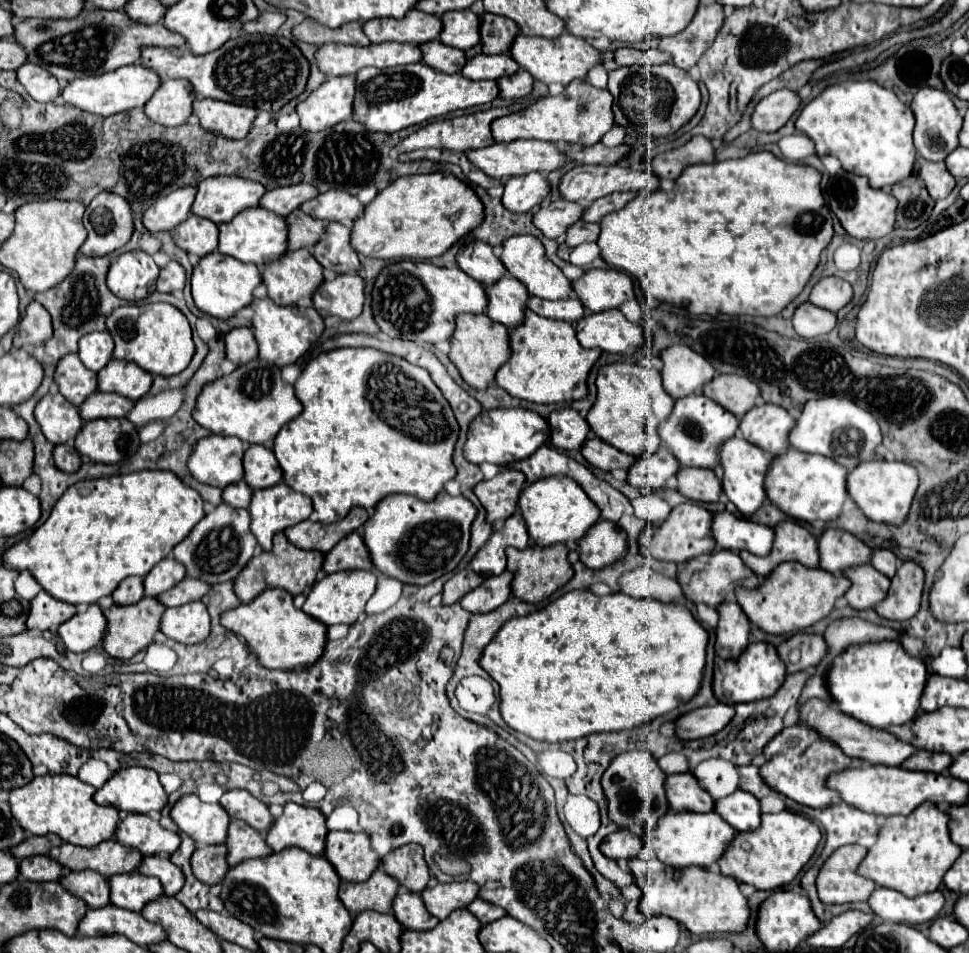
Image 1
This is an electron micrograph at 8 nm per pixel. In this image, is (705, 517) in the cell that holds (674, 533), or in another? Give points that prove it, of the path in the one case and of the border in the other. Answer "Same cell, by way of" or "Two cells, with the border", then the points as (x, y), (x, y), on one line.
Same cell, by way of (683, 518)

